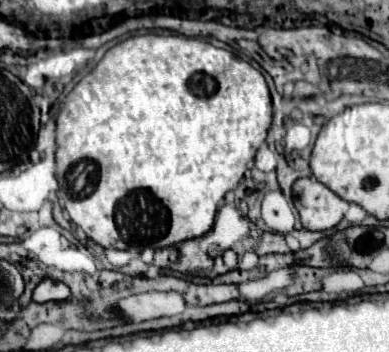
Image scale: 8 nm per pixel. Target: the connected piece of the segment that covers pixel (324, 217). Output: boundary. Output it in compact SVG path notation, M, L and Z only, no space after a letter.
M313 176L299 178L293 184L293 200L295 208L299 210L301 224L307 230L335 228L349 208L345 200L341 200Z

